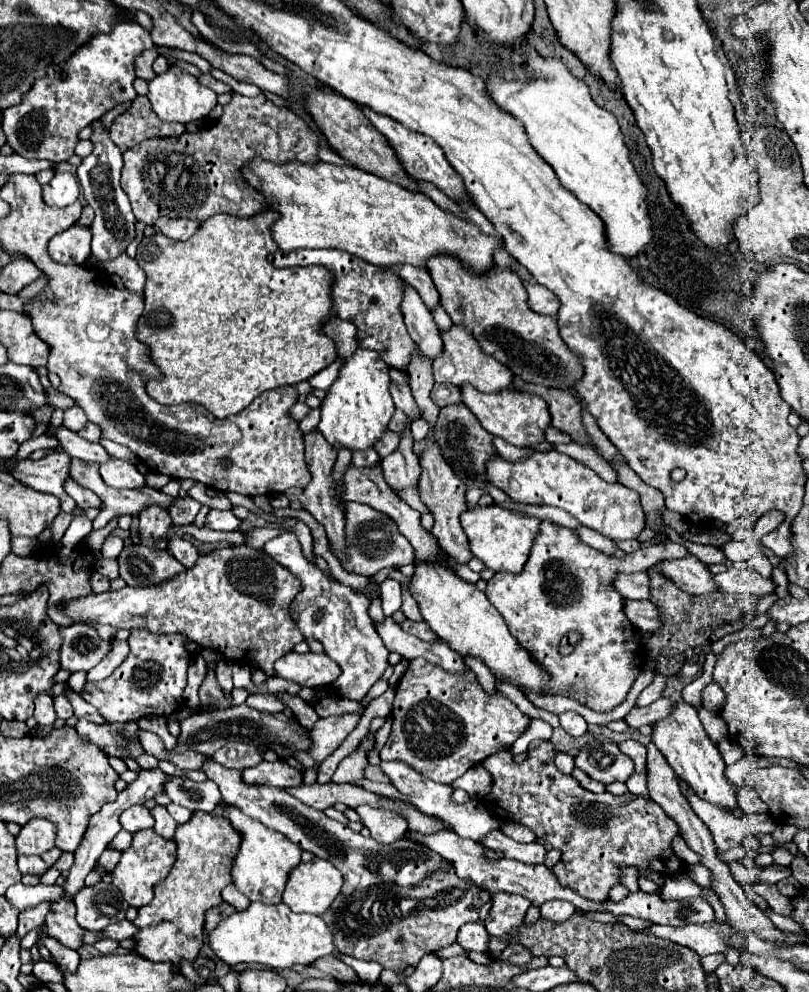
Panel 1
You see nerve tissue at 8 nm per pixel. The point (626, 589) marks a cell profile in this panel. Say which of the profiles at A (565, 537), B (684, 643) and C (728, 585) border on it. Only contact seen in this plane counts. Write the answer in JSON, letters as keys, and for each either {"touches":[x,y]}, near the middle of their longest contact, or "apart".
{"A":{"touches":[627,573]},"B":{"touches":[649,585]},"C":"apart"}

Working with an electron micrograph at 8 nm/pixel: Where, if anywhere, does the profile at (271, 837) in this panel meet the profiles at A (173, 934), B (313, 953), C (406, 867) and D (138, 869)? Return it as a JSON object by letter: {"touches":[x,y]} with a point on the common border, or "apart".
{"A":{"touches":[239,842]},"B":{"touches":[265,902]},"C":{"touches":[263,824]},"D":"apart"}

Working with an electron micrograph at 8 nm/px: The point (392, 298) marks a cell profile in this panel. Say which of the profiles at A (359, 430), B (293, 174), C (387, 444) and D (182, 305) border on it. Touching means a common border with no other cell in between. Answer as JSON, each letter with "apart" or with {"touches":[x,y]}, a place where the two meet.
{"A":{"touches":[358,341]},"B":{"touches":[332,248]},"C":"apart","D":{"touches":[307,265]}}

